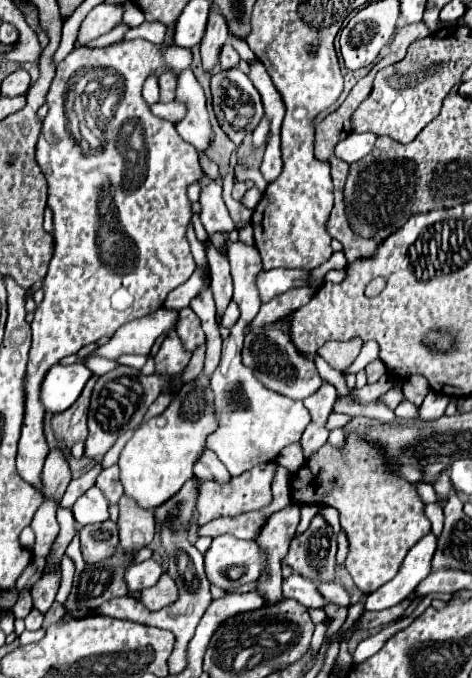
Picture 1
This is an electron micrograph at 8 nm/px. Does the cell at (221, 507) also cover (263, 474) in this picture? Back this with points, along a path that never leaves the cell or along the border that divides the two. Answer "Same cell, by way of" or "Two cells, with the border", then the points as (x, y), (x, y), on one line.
Same cell, by way of (218, 504)

